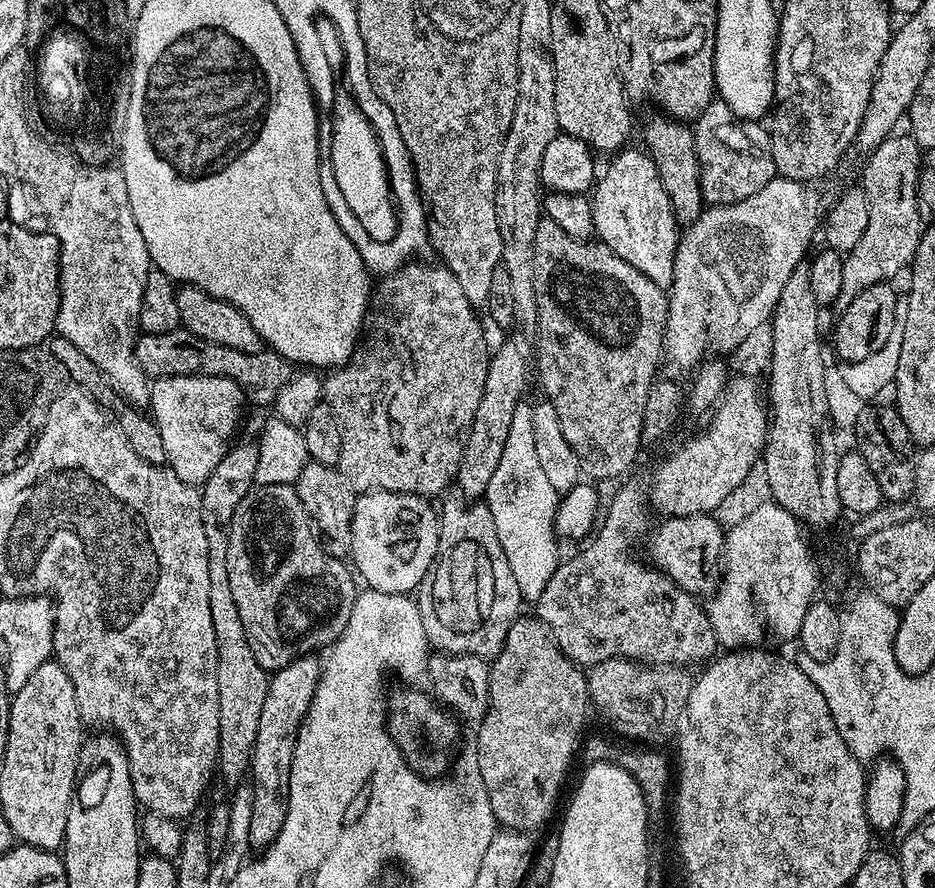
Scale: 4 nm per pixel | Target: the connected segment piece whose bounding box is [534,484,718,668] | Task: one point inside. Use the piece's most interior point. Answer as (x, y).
(602, 604)

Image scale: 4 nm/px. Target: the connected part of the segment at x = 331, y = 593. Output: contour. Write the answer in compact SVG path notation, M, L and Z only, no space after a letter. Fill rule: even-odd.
M291 483L253 487L252 491L246 494L246 498L242 498L242 502L238 502L238 510L234 510L232 524L228 527L226 570L230 570L230 591L234 593L234 602L238 605L238 615L242 618L242 627L246 629L246 638L250 638L250 650L254 650L254 658L258 658L260 665L268 669L269 673L290 666L292 662L303 656L319 653L319 648L325 647L324 649L327 649L337 643L350 622L350 614L354 610L354 602L358 595L357 581L354 579L353 569L345 561L326 554L321 537L312 521L308 519L308 512L302 506L295 487Z

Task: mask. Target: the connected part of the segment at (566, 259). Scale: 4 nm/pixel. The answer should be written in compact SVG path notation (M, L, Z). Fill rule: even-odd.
M541 218L538 222L538 235L534 238L534 290L536 291L536 306L537 306L537 324L535 331L540 334L540 341L537 342L536 348L540 351L540 372L546 379L552 383L552 392L556 397L551 397L551 404L558 414L558 422L562 426L562 434L566 434L566 442L570 442L570 450L574 450L574 454L580 463L580 471L589 481L597 482L596 480L612 480L615 476L620 476L632 463L636 460L636 455L642 449L642 424L644 422L644 411L646 410L646 394L650 394L650 386L653 380L657 379L658 372L656 367L659 366L660 360L662 364L662 357L665 355L666 349L664 347L664 331L666 330L666 318L668 317L668 292L654 283L650 278L646 278L646 274L642 274L638 270L634 270L634 266L630 266L630 262L626 262L622 258L618 258L618 254L614 254L607 246L599 242L593 242L591 239L579 240L576 237L571 237L566 234L562 227L558 226L557 222L547 218Z

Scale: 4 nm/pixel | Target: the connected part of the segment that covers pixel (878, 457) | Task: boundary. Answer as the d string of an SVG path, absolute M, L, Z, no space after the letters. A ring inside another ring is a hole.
M880 402L869 403L869 408L864 408L857 414L855 447L860 456L866 458L866 466L874 470L874 478L878 478L884 500L900 506L911 501L916 490L918 448L913 444L910 430L906 430L906 422L902 422L896 407L891 403L878 403Z

